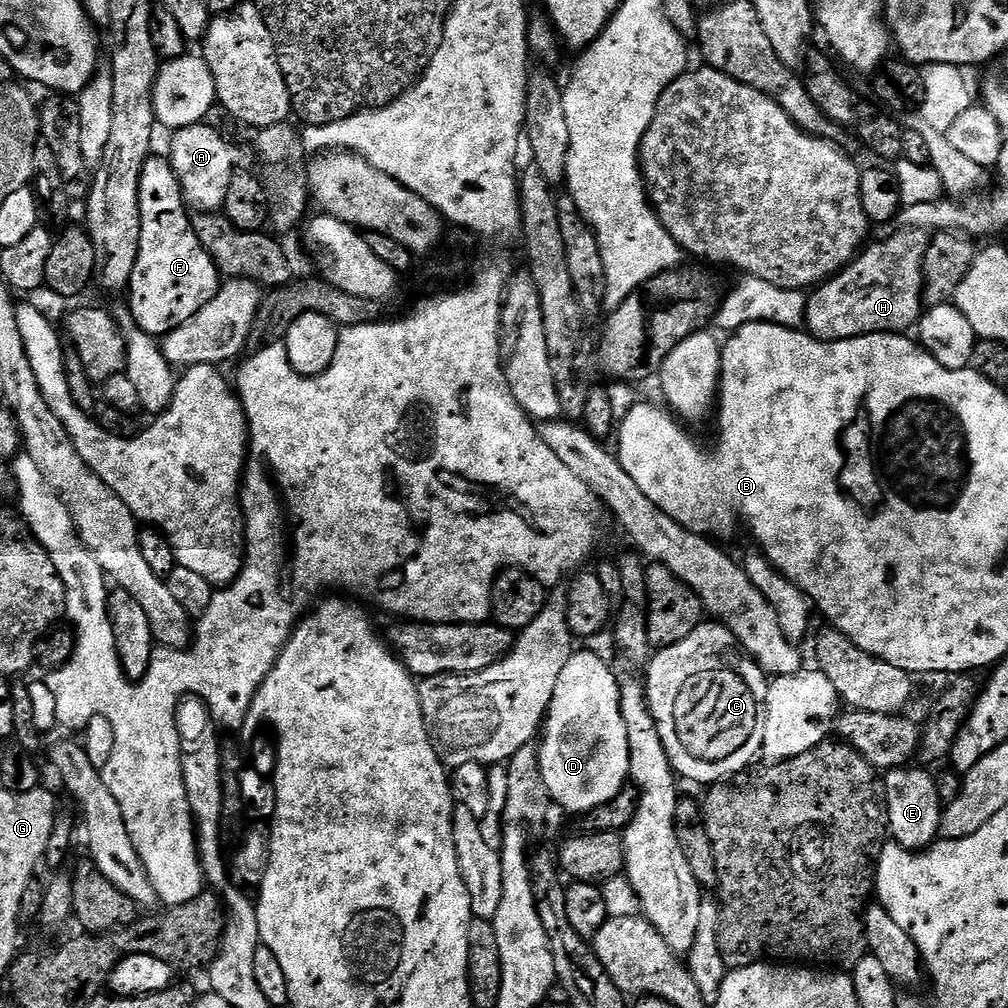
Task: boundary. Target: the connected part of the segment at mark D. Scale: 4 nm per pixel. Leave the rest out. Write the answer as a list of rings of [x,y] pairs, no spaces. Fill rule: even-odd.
[[[573,651],[566,666],[562,666],[558,686],[554,686],[554,698],[548,707],[548,715],[544,717],[538,755],[542,782],[551,803],[568,812],[592,814],[597,808],[611,803],[629,783],[630,748],[620,709],[620,681],[617,673],[612,673],[611,666],[598,653]]]

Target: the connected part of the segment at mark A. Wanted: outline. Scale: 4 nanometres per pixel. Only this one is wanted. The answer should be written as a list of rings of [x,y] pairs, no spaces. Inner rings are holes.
[[[201,122],[194,126],[177,128],[171,133],[172,169],[178,178],[181,190],[184,191],[185,201],[200,214],[216,214],[223,209],[226,193],[230,190],[230,178],[234,178],[238,170],[227,138],[210,125],[211,123]]]

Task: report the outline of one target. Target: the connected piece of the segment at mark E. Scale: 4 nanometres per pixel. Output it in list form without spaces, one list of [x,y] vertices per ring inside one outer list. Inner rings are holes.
[[[907,767],[893,768],[883,773],[882,799],[888,813],[888,830],[891,839],[912,854],[931,849],[940,836],[942,805],[937,781],[924,772],[908,772]],[[936,840],[936,841],[935,841]]]

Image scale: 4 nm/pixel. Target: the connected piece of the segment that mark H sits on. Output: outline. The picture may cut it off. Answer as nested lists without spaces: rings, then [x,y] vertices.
[[[903,229],[890,237],[888,240],[876,240],[869,243],[866,250],[861,251],[857,255],[856,259],[848,265],[847,268],[836,273],[835,276],[824,281],[808,296],[808,309],[804,315],[804,323],[806,325],[806,331],[808,335],[816,337],[818,340],[849,340],[855,336],[869,336],[875,332],[895,332],[897,334],[907,333],[908,327],[915,325],[919,321],[922,315],[922,301],[924,299],[924,259],[926,258],[926,252],[929,243],[929,233],[923,232],[920,229]]]

